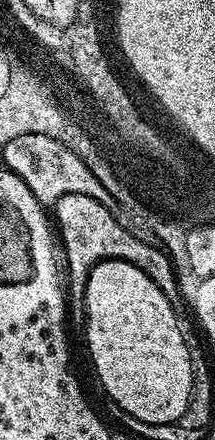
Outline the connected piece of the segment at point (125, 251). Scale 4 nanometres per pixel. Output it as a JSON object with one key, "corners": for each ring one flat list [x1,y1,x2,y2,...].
{"corners":[[68,194,54,205,54,220,62,220,62,227,58,229,58,240,62,250,70,250,70,246,92,246,92,250,112,250,102,252,100,260,125,260,138,266,138,270,142,270,146,278,150,278,159,286,164,297,172,304,172,309,177,314,183,313,184,300,180,297,182,280,173,268,171,257,151,239,137,234,132,228,121,223,113,209,102,206,102,202,94,202,94,198,86,198,86,194]]}

